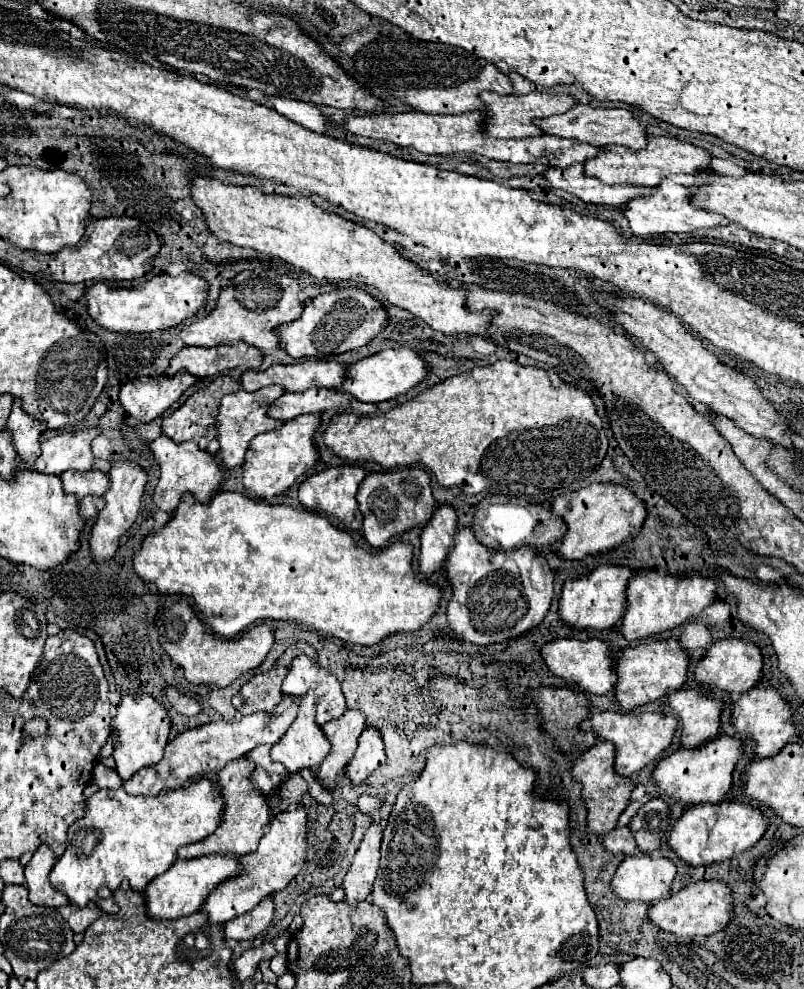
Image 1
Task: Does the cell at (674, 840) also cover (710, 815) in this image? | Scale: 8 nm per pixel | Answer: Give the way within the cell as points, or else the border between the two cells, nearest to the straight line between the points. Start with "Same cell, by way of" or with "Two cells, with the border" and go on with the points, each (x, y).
Same cell, by way of (695, 817)

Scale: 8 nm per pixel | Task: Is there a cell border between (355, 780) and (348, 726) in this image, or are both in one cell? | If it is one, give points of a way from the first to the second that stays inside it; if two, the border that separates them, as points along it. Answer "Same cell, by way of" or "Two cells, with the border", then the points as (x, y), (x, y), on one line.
Two cells, with the border (342, 776), (342, 774), (345, 772), (346, 766), (354, 757), (356, 748), (358, 747), (358, 738), (361, 736), (361, 733), (367, 727)

